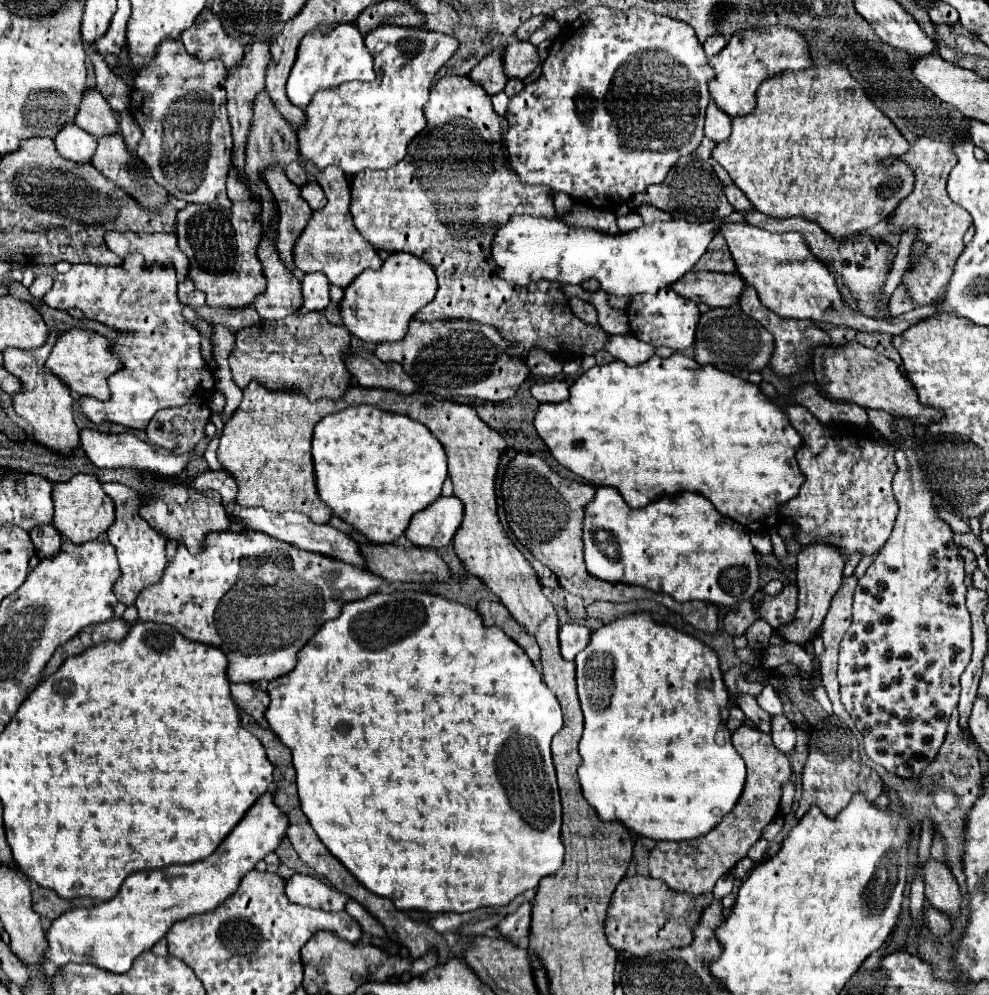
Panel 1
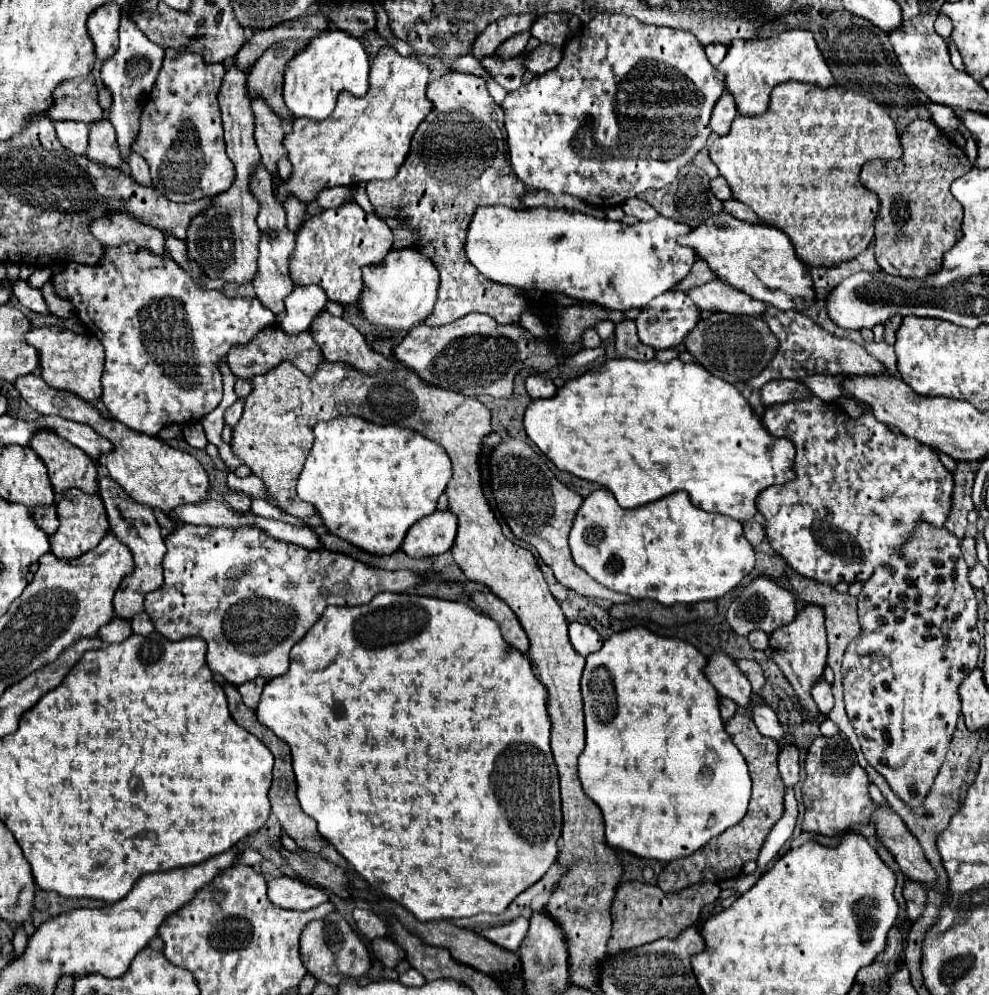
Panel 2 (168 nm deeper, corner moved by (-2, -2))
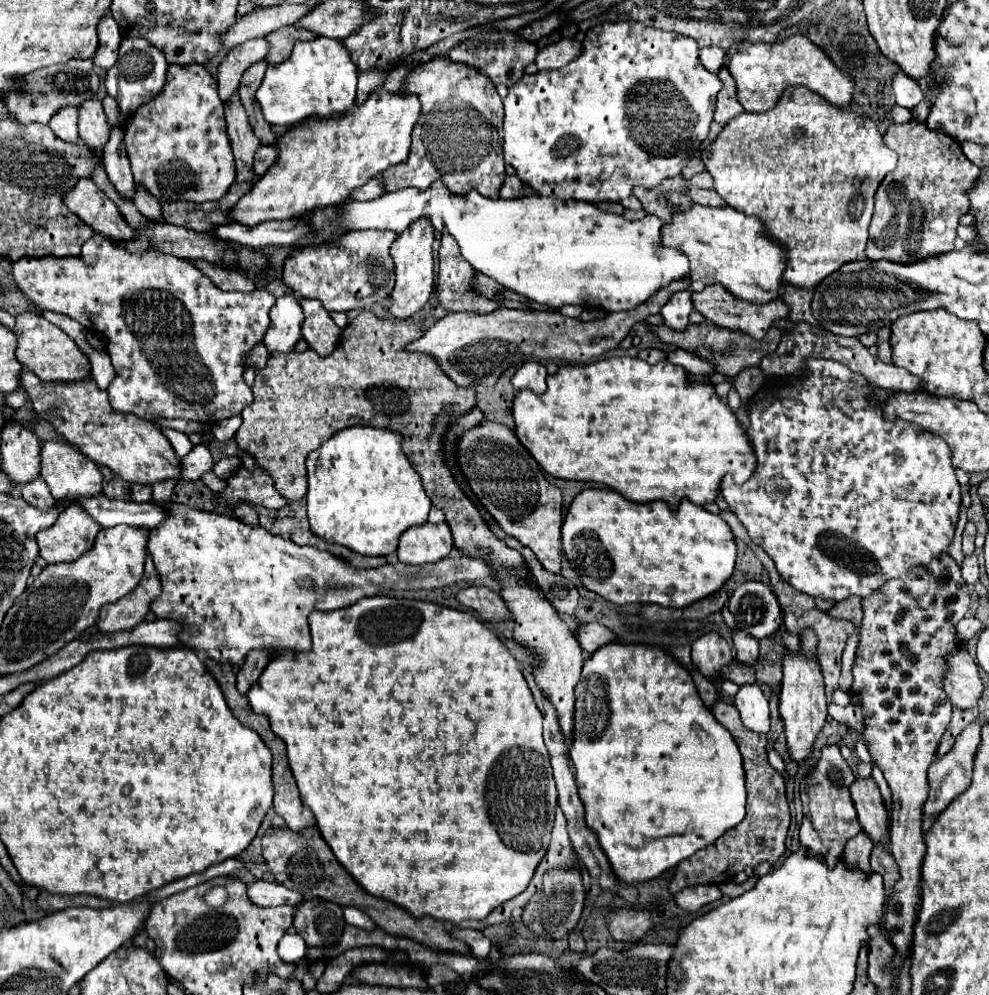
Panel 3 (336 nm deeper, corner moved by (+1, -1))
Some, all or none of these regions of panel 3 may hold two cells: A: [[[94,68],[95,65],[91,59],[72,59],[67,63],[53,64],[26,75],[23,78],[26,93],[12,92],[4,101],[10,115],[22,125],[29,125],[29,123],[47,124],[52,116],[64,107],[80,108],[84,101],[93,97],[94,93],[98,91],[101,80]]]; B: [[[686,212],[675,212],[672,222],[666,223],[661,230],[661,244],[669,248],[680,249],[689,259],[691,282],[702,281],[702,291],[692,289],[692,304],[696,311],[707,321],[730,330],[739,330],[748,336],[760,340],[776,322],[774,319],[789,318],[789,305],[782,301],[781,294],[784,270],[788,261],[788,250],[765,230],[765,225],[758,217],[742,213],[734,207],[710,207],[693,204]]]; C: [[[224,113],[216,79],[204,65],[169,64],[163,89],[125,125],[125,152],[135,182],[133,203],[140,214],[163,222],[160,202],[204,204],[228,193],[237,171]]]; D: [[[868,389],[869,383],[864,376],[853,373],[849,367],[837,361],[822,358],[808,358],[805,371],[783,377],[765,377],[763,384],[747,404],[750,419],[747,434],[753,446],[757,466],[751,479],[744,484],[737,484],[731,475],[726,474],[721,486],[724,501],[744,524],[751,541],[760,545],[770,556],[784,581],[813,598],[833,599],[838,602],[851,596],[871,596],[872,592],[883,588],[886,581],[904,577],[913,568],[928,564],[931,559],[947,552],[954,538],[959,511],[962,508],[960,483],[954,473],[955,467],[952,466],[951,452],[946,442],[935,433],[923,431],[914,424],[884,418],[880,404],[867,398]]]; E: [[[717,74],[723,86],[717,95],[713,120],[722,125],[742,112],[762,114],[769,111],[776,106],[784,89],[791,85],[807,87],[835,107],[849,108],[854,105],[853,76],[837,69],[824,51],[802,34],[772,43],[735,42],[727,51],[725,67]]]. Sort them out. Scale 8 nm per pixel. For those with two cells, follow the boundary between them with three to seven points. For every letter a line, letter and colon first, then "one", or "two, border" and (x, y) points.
A: one
B: two, border (702, 285), (719, 283), (736, 298), (755, 303), (780, 298)
C: two, border (135, 184), (141, 184), (159, 202)
D: one
E: two, border (725, 65), (735, 84), (737, 101), (744, 111)

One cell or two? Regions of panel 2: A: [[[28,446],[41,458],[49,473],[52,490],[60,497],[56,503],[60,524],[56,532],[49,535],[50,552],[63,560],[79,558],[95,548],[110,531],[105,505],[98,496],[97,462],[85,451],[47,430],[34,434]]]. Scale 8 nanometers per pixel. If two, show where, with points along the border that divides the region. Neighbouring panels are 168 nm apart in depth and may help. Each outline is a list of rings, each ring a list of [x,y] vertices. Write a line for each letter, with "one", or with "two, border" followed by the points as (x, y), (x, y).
A: two, border (97, 494), (87, 493), (77, 487), (73, 487), (67, 489), (59, 496)

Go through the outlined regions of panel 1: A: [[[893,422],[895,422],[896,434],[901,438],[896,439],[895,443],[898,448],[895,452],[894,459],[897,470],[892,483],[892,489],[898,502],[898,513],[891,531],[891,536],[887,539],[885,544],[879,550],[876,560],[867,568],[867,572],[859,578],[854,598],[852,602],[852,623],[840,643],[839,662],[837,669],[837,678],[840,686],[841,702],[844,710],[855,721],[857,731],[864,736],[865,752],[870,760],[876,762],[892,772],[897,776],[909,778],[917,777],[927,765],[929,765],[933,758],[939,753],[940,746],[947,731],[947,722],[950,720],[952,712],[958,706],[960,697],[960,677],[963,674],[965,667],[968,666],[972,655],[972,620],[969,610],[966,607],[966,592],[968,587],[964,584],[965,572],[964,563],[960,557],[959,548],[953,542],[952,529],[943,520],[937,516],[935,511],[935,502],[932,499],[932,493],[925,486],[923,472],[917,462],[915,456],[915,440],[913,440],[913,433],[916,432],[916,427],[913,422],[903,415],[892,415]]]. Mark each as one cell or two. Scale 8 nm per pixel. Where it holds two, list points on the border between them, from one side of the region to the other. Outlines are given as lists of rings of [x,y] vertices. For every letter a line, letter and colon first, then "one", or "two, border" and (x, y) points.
A: one

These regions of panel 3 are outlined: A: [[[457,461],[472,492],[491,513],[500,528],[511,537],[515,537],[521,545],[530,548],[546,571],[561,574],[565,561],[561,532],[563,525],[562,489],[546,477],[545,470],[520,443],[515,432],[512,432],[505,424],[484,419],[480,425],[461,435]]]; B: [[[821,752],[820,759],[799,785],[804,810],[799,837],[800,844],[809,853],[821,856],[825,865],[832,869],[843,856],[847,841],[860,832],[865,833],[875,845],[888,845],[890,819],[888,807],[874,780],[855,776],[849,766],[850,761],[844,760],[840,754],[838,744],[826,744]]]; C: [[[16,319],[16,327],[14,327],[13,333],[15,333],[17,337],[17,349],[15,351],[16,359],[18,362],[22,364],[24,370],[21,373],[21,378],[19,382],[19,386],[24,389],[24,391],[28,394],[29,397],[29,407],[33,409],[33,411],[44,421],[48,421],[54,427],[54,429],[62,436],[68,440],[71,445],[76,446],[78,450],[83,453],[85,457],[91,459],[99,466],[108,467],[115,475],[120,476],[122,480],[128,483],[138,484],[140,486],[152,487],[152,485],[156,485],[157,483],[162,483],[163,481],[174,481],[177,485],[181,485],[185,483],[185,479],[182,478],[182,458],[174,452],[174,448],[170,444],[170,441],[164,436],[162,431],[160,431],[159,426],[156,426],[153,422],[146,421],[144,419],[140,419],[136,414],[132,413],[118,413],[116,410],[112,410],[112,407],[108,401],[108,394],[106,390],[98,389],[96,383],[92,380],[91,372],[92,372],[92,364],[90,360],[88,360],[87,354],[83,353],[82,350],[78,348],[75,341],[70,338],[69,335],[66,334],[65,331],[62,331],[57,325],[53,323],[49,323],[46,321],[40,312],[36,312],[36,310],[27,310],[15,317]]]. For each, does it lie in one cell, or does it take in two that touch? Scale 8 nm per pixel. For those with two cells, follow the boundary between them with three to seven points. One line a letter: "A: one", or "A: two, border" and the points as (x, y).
A: one
B: two, border (857, 777), (849, 786), (849, 792), (862, 831)
C: two, border (24, 369), (28, 369), (41, 380), (47, 382), (69, 382), (90, 377)

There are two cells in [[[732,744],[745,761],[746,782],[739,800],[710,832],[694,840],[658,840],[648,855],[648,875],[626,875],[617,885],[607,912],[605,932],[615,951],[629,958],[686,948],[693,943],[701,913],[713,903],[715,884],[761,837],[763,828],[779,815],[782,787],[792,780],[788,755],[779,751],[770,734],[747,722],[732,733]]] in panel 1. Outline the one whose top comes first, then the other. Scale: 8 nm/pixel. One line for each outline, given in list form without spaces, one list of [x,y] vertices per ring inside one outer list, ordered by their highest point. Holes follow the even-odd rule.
[[[750,722],[744,724],[744,727],[739,728],[737,732],[732,733],[732,744],[746,765],[746,782],[742,794],[740,794],[740,798],[734,804],[733,809],[729,813],[725,813],[721,822],[704,836],[680,842],[658,840],[649,851],[647,867],[650,877],[663,880],[674,892],[686,893],[686,895],[692,897],[712,893],[717,881],[723,875],[730,873],[739,860],[747,857],[747,851],[762,838],[763,828],[779,815],[782,787],[792,780],[792,770],[788,755],[783,754],[773,745],[770,734],[761,732]]]
[[[649,874],[626,875],[617,885],[609,904],[605,924],[607,940],[615,951],[629,958],[686,948],[693,943],[701,913],[713,903],[713,899],[712,893],[692,897],[674,892],[663,880]]]

